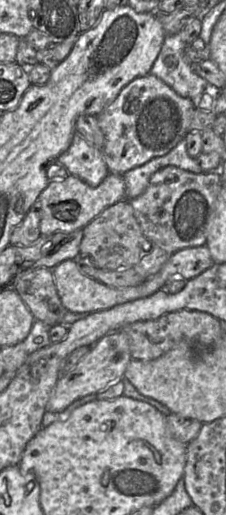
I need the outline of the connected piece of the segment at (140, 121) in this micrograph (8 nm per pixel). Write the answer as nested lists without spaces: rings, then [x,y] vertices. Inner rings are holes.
[[[149,73],[132,80],[97,116],[104,134],[102,154],[109,172],[123,175],[149,160],[168,154],[189,131],[195,103]]]

